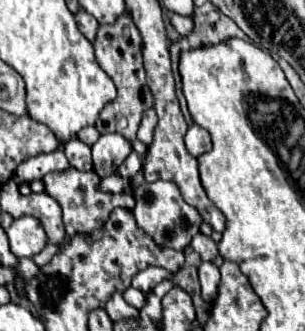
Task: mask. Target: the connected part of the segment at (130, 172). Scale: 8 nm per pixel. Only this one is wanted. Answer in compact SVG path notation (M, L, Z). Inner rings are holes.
M133 151L133 153L123 161L123 165L117 167L117 175L121 175L121 177L133 177L135 173L141 171L141 167L143 167L143 159Z

